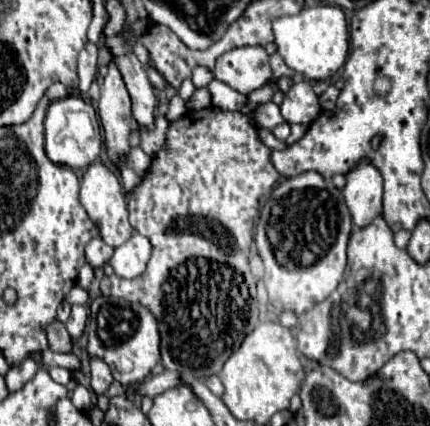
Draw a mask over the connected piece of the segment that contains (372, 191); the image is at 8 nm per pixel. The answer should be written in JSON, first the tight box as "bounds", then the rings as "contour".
{"bounds":[343,161,383,229],"contour":[[[359,161],[357,167],[347,173],[347,185],[343,189],[345,203],[349,207],[353,225],[363,229],[381,215],[383,197],[383,177],[369,165],[369,161]]]}

